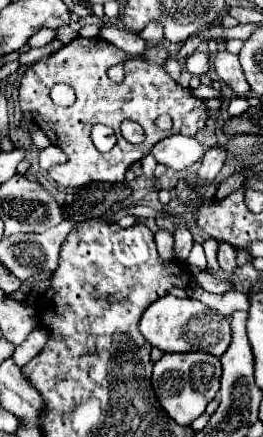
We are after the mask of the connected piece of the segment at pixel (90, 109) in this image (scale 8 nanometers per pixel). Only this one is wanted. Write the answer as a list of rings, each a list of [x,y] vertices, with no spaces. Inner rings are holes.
[[[77,37],[57,53],[39,59],[37,63],[33,63],[33,67],[25,71],[19,87],[19,105],[23,115],[33,117],[37,127],[45,131],[51,143],[63,149],[69,157],[65,165],[55,165],[49,169],[53,181],[63,187],[81,187],[91,181],[121,183],[129,167],[143,159],[147,151],[155,145],[153,137],[161,139],[167,135],[195,135],[205,126],[209,111],[203,107],[203,101],[193,97],[189,89],[177,85],[163,71],[161,63],[167,59],[165,47],[151,47],[151,51],[143,53],[143,57],[147,59],[135,59],[131,55],[125,55],[105,39]],[[117,61],[125,63],[125,79],[121,83],[111,81],[107,75],[109,67],[113,67]],[[55,83],[67,83],[69,87],[73,87],[77,99],[71,107],[59,107],[51,101],[49,91]],[[163,113],[173,119],[173,127],[169,131],[155,129],[155,119]],[[125,119],[131,119],[143,127],[145,141],[141,145],[133,145],[121,137],[119,125]],[[97,123],[105,123],[117,135],[117,145],[109,153],[99,153],[91,141],[91,127]]]

